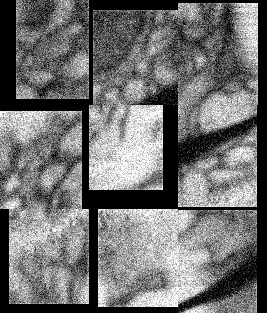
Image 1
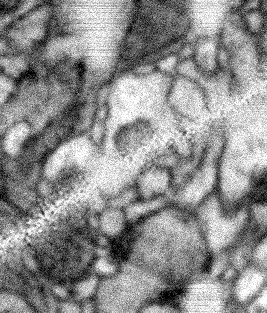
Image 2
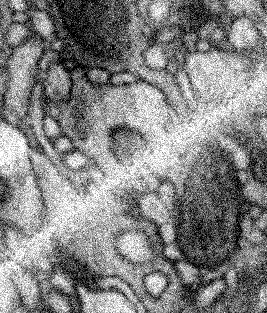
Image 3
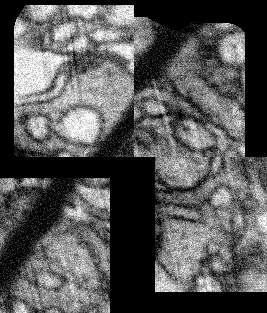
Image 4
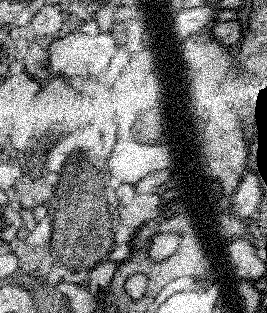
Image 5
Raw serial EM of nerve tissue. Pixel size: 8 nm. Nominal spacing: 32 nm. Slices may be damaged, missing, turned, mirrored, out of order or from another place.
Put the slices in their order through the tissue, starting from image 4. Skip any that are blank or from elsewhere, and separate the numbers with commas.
4, 3, 5, 1, 2

